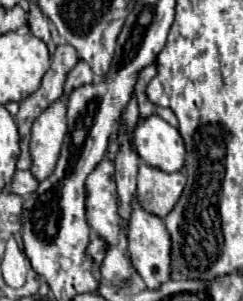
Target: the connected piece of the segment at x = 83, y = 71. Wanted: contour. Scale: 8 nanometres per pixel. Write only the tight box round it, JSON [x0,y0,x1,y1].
[64,60,94,96]

